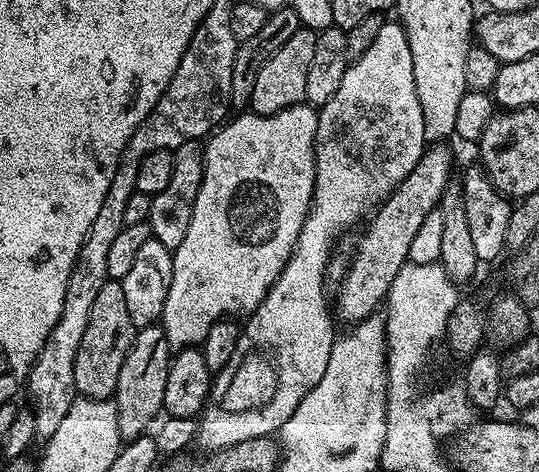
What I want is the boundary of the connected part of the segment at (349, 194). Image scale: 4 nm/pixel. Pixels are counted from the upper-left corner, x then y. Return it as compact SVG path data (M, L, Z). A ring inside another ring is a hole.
M385 20L382 28L378 28L378 36L374 36L374 44L370 44L370 48L366 48L366 52L362 52L362 56L346 68L346 76L342 76L338 92L330 96L326 105L319 107L312 209L308 211L294 244L294 252L282 268L278 280L274 280L259 308L247 315L238 348L234 348L234 356L230 356L230 364L213 377L212 390L199 415L198 433L194 439L195 445L201 446L201 451L225 450L234 444L242 444L242 440L275 435L282 424L294 416L298 404L302 404L302 396L306 396L306 392L322 380L334 341L330 298L324 295L324 274L326 278L334 258L332 249L351 226L358 225L360 221L363 223L380 203L396 191L397 184L414 172L414 164L418 164L425 149L422 104L418 104L418 92L414 88L414 56L410 56L404 27L399 21Z

